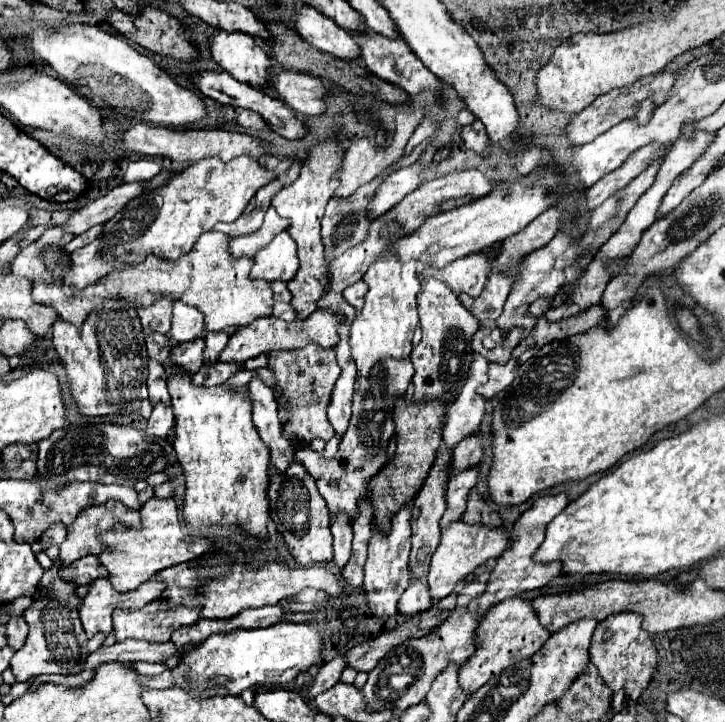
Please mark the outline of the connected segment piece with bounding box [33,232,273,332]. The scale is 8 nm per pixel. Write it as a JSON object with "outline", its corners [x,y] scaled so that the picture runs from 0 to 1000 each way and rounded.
{"outline":[[[283,321],[261,352],[239,363],[206,357],[178,377],[156,377],[145,382],[117,404],[106,404],[106,410],[90,410],[90,399],[84,399],[87,380],[95,374],[95,352],[79,341],[68,341],[62,343],[62,357],[76,391],[65,393],[59,388],[46,388],[46,416],[76,427],[90,446],[98,446],[106,454],[112,454],[120,438],[148,416],[175,416],[183,424],[189,418],[194,424],[208,424],[217,413],[250,416],[280,432],[286,460],[305,460],[316,452],[341,452],[377,432],[377,404],[371,393],[363,388],[343,388],[349,357],[316,355],[316,327],[302,321]]]}

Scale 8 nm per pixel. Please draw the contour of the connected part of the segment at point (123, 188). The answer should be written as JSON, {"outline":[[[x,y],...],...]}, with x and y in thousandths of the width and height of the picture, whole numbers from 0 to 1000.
{"outline":[[[197,252],[167,255],[167,258],[156,260],[153,266],[148,266],[145,271],[139,271],[123,283],[117,283],[114,288],[103,291],[92,302],[92,307],[87,310],[87,319],[101,324],[101,327],[114,324],[120,316],[153,305],[161,294],[167,294],[172,288],[172,283],[178,283],[178,277],[192,274],[197,266],[200,266]]]}

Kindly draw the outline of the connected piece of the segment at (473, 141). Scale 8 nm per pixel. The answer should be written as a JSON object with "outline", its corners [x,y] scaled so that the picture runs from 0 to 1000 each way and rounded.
{"outline":[[[655,166],[655,169],[647,172],[647,175],[639,175],[639,177],[636,177],[636,191],[639,191],[639,197],[641,197],[641,202],[644,202],[647,208],[655,208],[655,211],[663,213],[666,219],[677,211],[677,208],[674,208],[674,188],[672,188],[672,183],[669,183],[669,175],[666,175],[661,166]]]}

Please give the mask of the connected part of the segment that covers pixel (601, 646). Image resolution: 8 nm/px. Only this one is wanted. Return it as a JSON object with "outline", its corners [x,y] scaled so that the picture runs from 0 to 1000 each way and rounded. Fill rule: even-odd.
{"outline":[[[854,848],[851,853],[843,853],[834,864],[826,864],[821,870],[812,906],[815,906],[818,920],[823,922],[832,945],[846,958],[859,956],[862,967],[870,967],[870,970],[879,970],[887,961],[887,956],[892,953],[898,934],[906,922],[906,903],[903,903],[901,886],[890,873],[884,873],[884,853],[876,848],[870,848],[870,850]],[[834,870],[840,870],[846,875],[846,881],[840,886],[832,886]]]}

